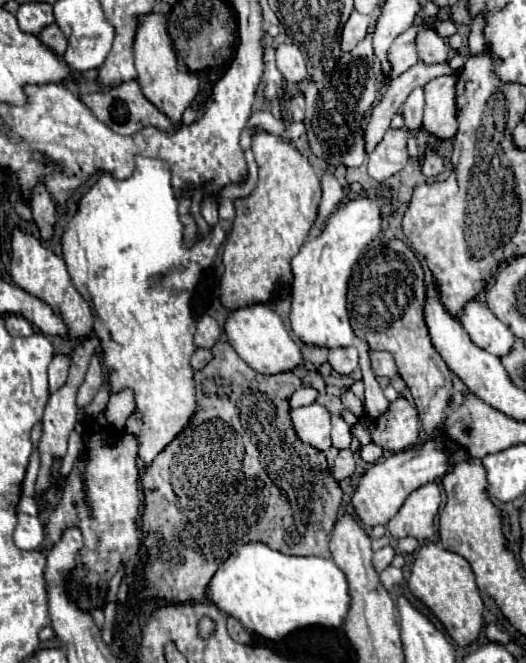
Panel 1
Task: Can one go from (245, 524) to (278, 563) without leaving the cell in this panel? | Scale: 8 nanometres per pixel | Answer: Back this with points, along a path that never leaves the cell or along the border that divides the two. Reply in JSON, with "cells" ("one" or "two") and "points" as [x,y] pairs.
{"cells":"two","points":[[207,600],[208,583],[212,580],[214,573],[242,545],[251,542],[262,542],[268,545],[268,547],[281,551],[286,555],[331,558]]}

